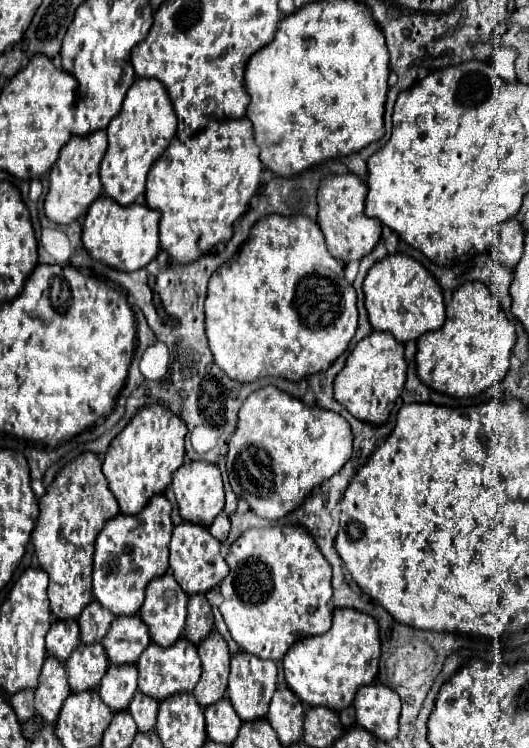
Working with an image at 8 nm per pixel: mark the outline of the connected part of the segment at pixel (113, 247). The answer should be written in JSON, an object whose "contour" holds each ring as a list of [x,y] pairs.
{"contour":[[[99,196],[87,210],[83,222],[83,244],[91,258],[101,260],[117,270],[139,270],[147,266],[159,252],[159,218],[161,212],[143,204],[121,206],[109,196]]]}

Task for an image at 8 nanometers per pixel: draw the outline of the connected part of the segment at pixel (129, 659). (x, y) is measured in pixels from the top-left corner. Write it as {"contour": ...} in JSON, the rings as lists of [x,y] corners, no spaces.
{"contour":[[[137,614],[117,616],[101,644],[111,664],[135,664],[141,652],[151,644],[151,634]]]}

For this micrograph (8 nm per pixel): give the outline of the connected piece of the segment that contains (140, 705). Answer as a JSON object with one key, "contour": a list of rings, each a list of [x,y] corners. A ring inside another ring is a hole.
{"contour":[[[135,692],[133,700],[129,704],[129,712],[133,714],[139,732],[149,732],[155,728],[157,710],[159,710],[159,702],[155,698],[149,698],[143,692]]]}

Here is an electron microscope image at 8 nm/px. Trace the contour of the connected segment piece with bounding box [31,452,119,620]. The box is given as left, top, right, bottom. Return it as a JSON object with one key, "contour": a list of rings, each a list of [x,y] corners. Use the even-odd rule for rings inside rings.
{"contour":[[[83,452],[59,470],[45,496],[39,500],[39,520],[31,540],[41,568],[49,574],[51,612],[59,620],[79,618],[83,608],[93,600],[91,594],[91,560],[95,536],[105,520],[119,514],[119,504],[111,494],[101,472],[101,460],[93,452]]]}

